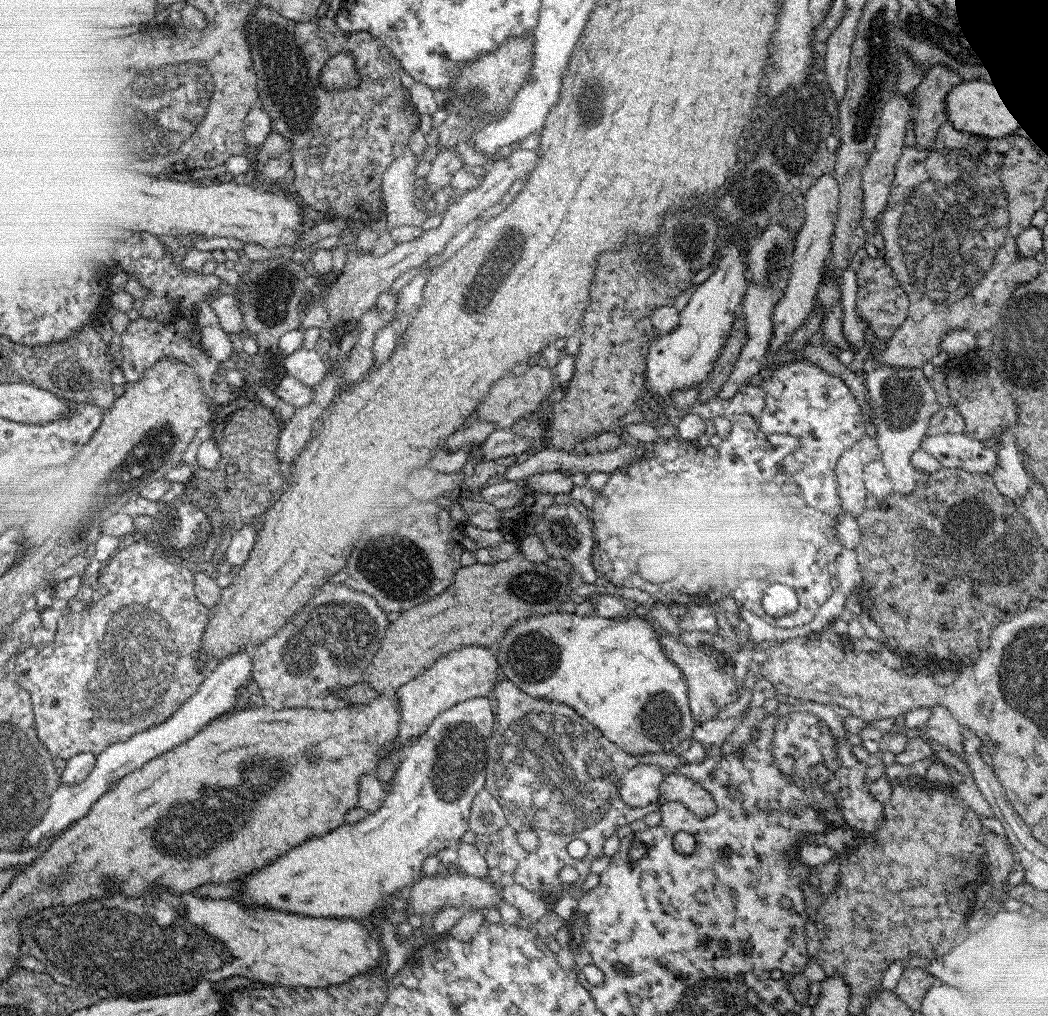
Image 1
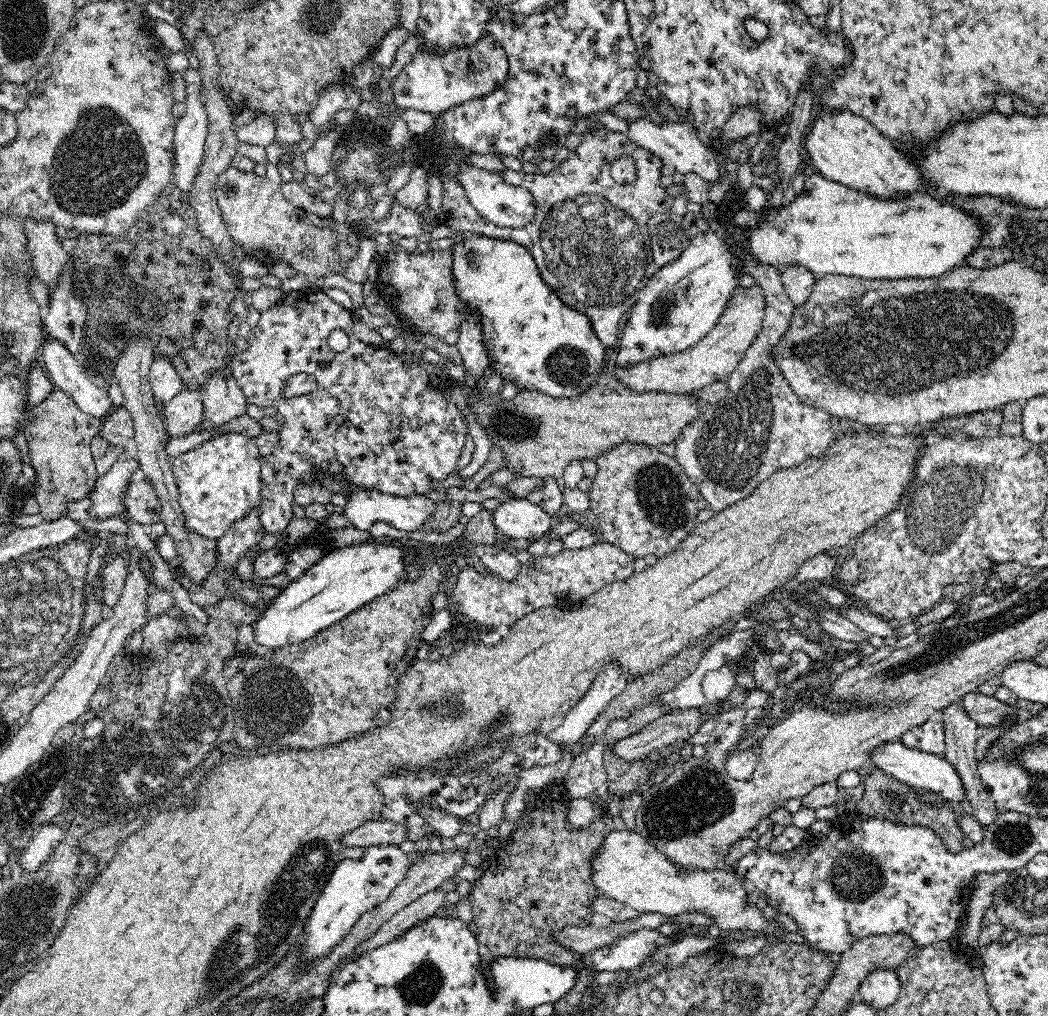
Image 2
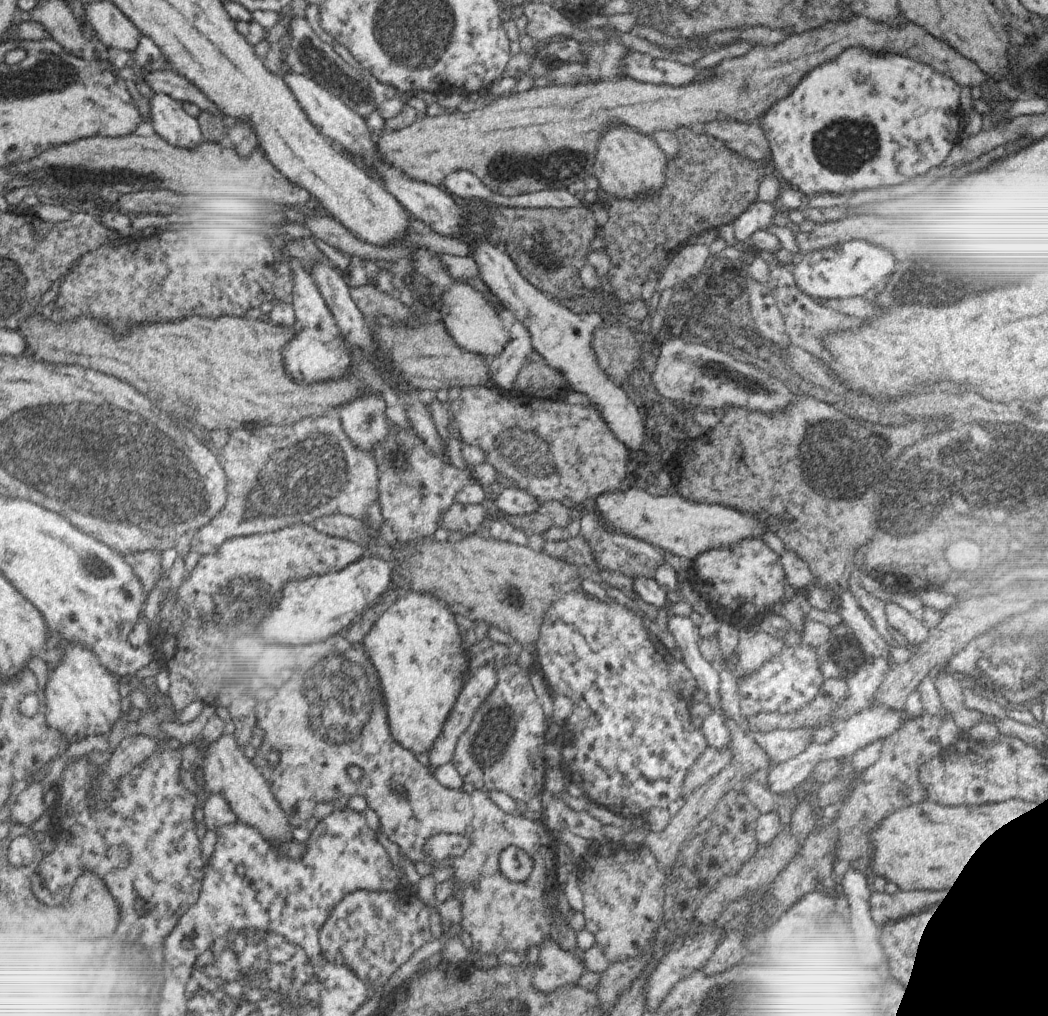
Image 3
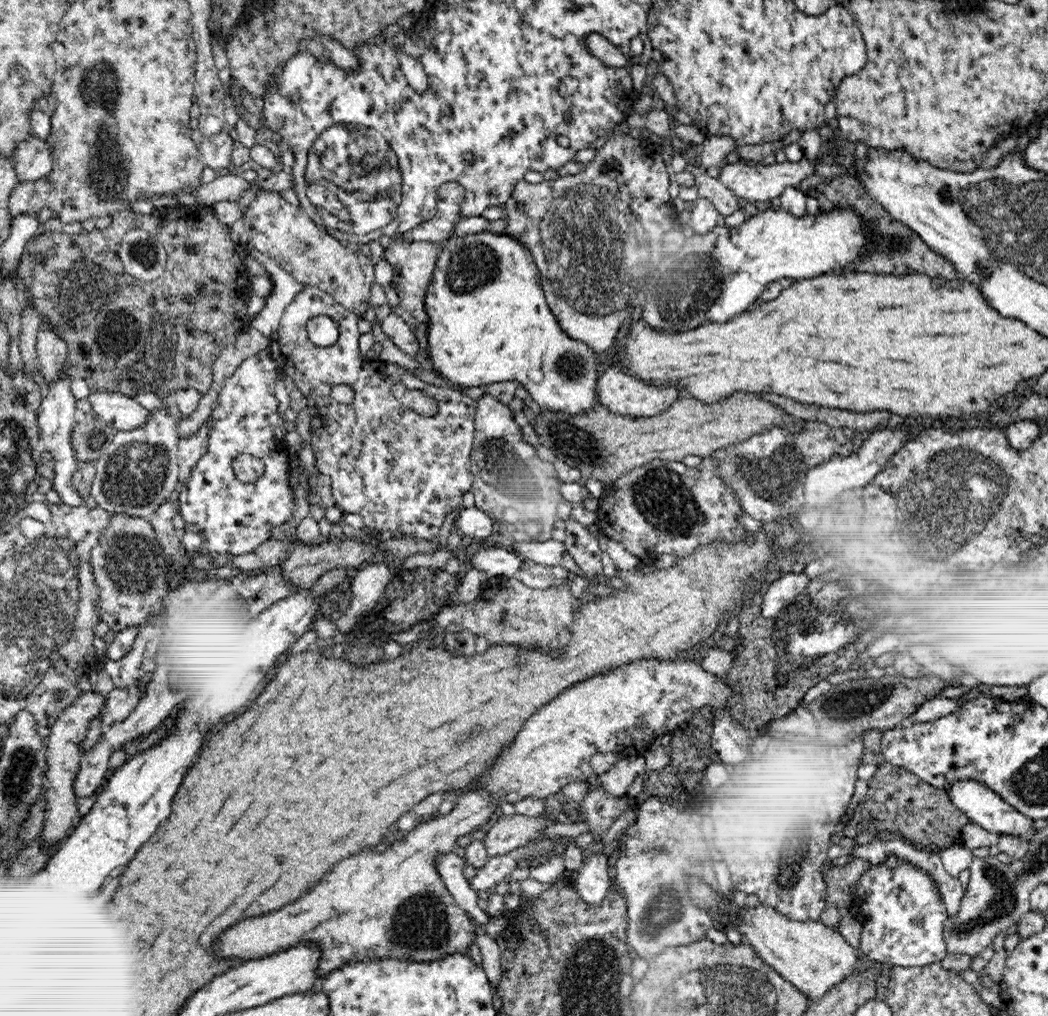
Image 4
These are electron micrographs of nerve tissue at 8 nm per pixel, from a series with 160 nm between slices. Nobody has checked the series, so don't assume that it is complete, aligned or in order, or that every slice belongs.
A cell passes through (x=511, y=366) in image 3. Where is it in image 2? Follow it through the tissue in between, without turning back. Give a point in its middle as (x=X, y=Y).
(x=612, y=681)

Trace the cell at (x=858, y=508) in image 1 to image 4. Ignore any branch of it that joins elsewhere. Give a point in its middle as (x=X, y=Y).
(x=191, y=450)

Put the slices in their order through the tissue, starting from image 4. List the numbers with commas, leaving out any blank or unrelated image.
4, 1, 2, 3

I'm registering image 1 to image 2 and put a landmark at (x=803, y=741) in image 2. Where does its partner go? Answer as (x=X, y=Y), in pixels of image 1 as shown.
(x=179, y=392)

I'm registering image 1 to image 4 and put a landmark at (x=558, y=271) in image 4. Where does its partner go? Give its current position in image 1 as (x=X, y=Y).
(x=579, y=741)

